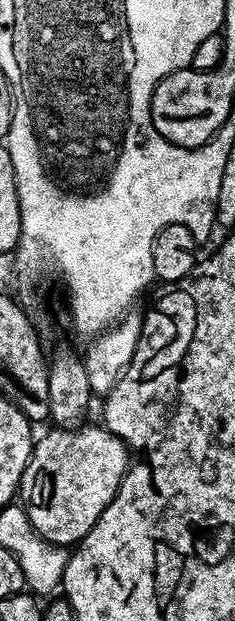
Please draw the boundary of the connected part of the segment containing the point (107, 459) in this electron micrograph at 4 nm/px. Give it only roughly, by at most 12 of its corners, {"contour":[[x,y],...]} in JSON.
{"contour":[[104,426],[35,439],[21,507],[55,546],[77,545],[128,475]]}

